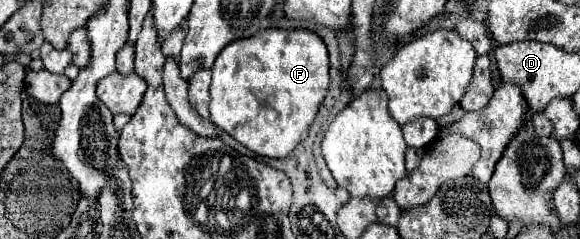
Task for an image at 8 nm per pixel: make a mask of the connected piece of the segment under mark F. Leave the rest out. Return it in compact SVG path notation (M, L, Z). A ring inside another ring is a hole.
M265 29L249 39L233 41L217 55L211 73L211 121L253 153L273 159L283 159L295 149L329 91L327 47L319 35L305 29Z

